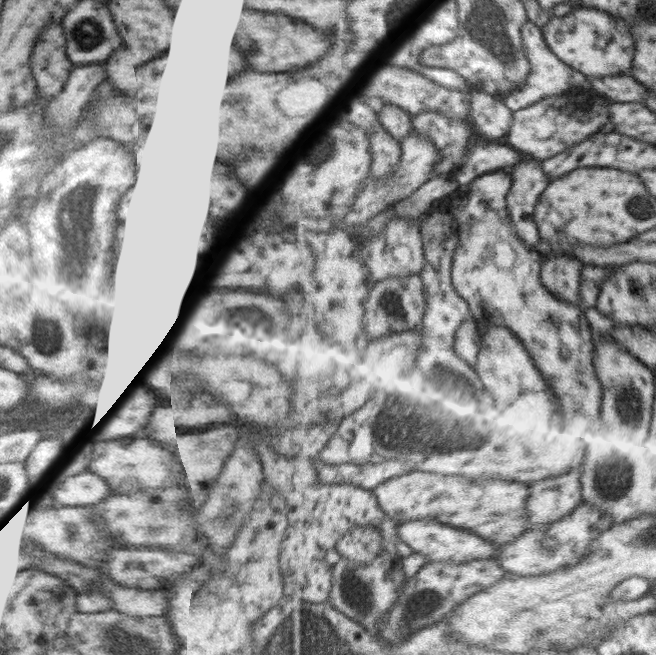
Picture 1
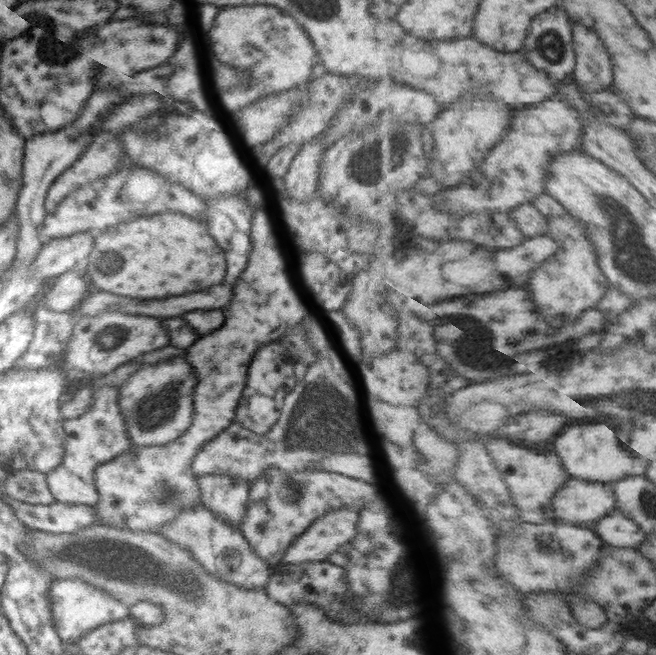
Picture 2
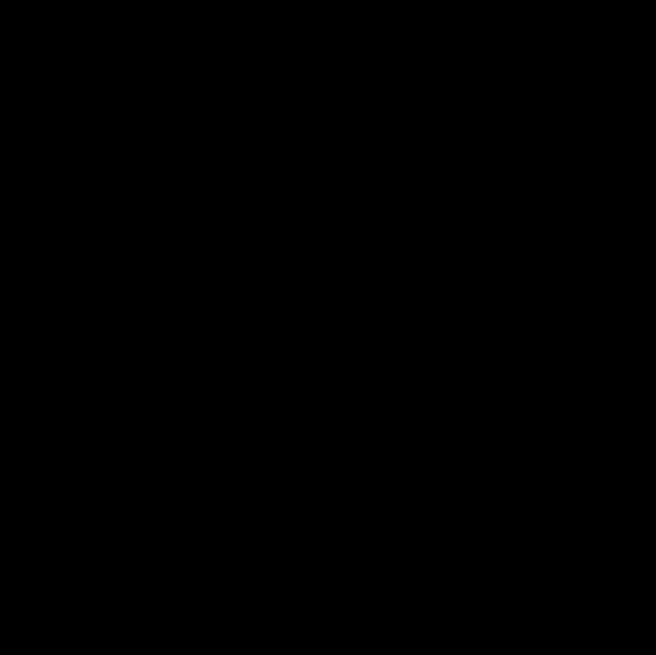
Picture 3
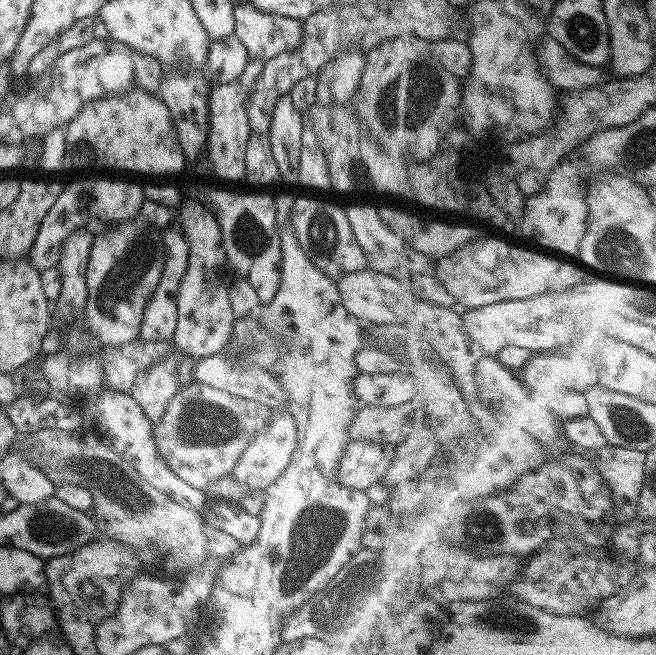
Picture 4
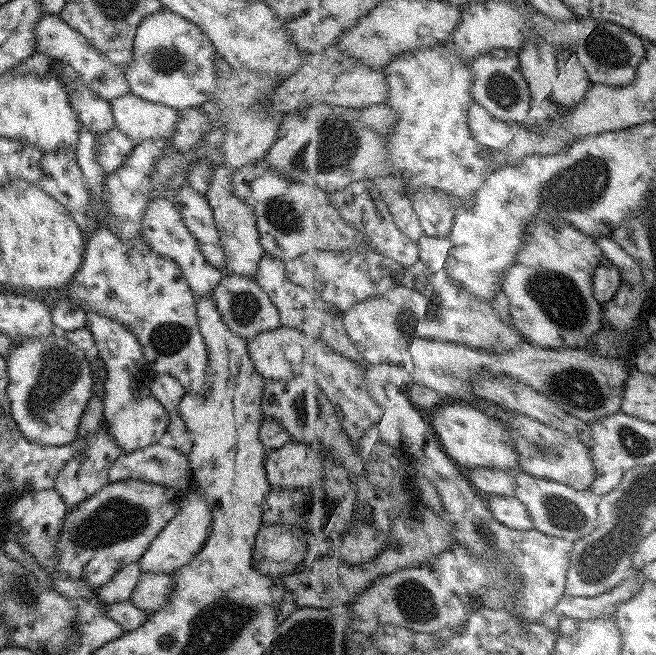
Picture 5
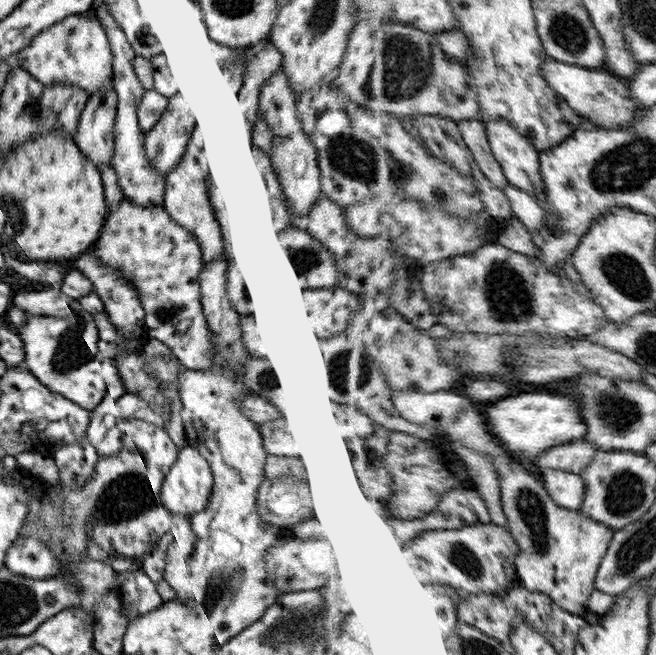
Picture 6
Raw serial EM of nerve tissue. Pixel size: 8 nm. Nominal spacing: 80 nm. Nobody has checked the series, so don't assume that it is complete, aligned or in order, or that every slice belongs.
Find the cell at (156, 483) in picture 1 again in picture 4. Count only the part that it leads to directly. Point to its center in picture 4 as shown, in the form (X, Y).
(567, 405)

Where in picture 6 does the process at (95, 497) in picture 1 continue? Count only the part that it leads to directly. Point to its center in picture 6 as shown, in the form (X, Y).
(566, 489)

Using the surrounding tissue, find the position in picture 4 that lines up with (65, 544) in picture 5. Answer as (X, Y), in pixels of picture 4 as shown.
(153, 443)

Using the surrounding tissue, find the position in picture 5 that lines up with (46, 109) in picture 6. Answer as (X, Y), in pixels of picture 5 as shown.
(4, 155)

